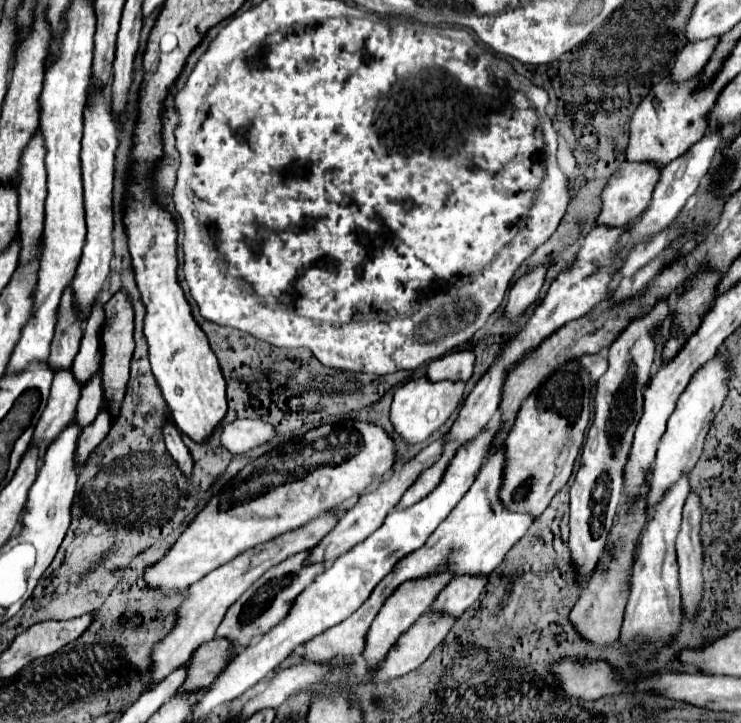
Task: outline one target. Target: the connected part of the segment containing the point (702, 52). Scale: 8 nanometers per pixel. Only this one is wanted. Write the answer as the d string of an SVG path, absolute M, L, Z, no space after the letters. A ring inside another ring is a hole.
M708 37L708 39L688 43L676 59L676 65L672 69L672 77L674 79L688 79L696 71L700 71L704 67L704 63L710 59L718 41L720 41L720 37Z

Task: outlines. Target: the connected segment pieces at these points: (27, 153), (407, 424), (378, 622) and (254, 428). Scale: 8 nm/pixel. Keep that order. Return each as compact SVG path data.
M36 129L36 133L30 137L28 145L24 147L20 155L20 169L18 169L18 195L20 195L20 239L22 239L22 251L20 251L20 263L36 257L36 243L42 237L44 229L44 199L46 199L46 143L42 137L42 131Z
M412 379L398 387L394 393L392 409L390 409L390 421L394 425L394 431L408 443L418 445L424 439L428 439L438 427L446 423L446 419L454 413L462 399L464 383L452 383L452 381L440 381L440 383L428 383L428 379Z
M444 573L444 575L436 575L434 579L418 579L418 581L412 581L412 583L404 583L400 585L400 589L396 589L396 595L392 595L392 599L388 599L384 603L384 607L380 609L380 613L376 615L370 631L368 631L368 643L366 643L366 649L364 649L364 659L366 659L366 665L368 669L374 669L380 659L388 653L388 647L392 647L392 643L396 643L396 639L420 617L428 611L428 607L432 605L432 601L436 599L436 595L442 591L442 587L448 583L450 575Z
M238 419L224 427L220 439L222 439L222 445L228 447L230 453L240 455L240 453L248 453L250 449L272 441L276 435L278 433L270 423L264 423L260 419L256 421Z

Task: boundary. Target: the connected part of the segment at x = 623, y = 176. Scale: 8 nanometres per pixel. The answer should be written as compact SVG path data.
M650 161L620 163L616 175L610 177L610 181L602 193L602 213L598 217L598 223L600 225L624 225L632 219L636 219L636 215L640 215L648 207L648 203L652 199L652 191L656 187L656 183L660 181L660 175L662 175L662 169L658 163L650 163Z

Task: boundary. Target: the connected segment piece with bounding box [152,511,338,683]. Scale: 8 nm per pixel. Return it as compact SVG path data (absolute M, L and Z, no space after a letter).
M330 511L330 515L320 515L318 519L312 519L312 523L308 523L308 525L296 529L296 531L288 531L288 533L284 533L284 535L268 541L268 543L262 543L260 547L254 547L252 551L238 555L230 563L222 565L220 569L210 571L206 577L196 581L190 587L190 593L180 607L180 617L178 617L176 627L172 629L172 633L168 633L156 645L156 649L152 653L152 663L154 663L152 679L158 683L168 673L172 673L176 667L188 663L188 659L192 659L192 655L196 653L196 649L200 645L204 645L204 643L208 643L216 637L216 627L220 625L224 611L242 595L244 589L248 589L256 579L260 579L260 575L264 575L264 571L268 571L276 563L288 559L290 555L296 555L300 551L308 551L308 549L316 547L316 543L320 543L328 535L328 531L332 531L336 521L338 519L334 517L334 511Z

